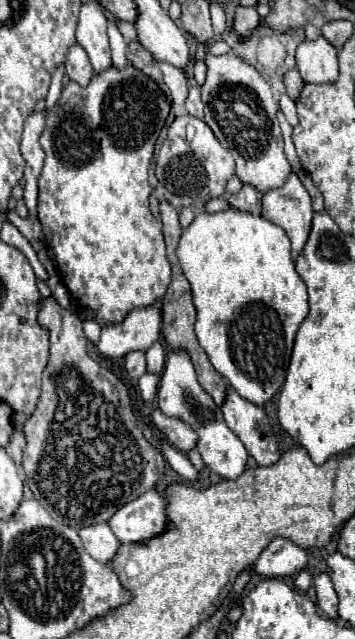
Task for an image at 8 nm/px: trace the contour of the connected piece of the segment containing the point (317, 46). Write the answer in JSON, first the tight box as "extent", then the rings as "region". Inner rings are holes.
{"extent":[296,38,338,84],"region":[[[324,38],[304,40],[296,50],[296,66],[304,82],[328,84],[338,78],[338,50]]]}

